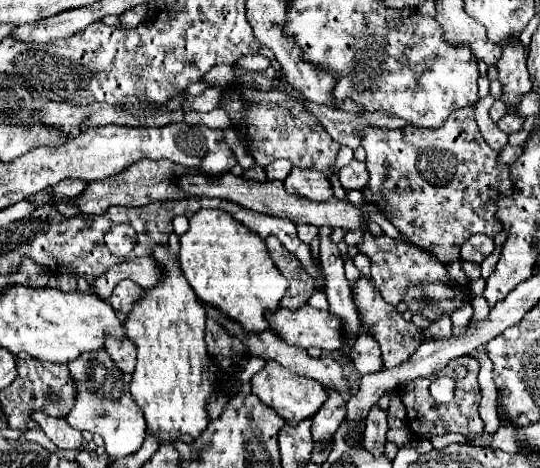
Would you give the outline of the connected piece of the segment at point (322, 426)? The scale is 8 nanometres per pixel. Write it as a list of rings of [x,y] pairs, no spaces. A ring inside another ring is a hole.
[[[326,389],[326,393],[328,393],[328,401],[324,403],[324,409],[320,409],[320,413],[316,413],[316,417],[312,419],[312,439],[316,445],[330,443],[344,419],[346,401],[336,391]]]

